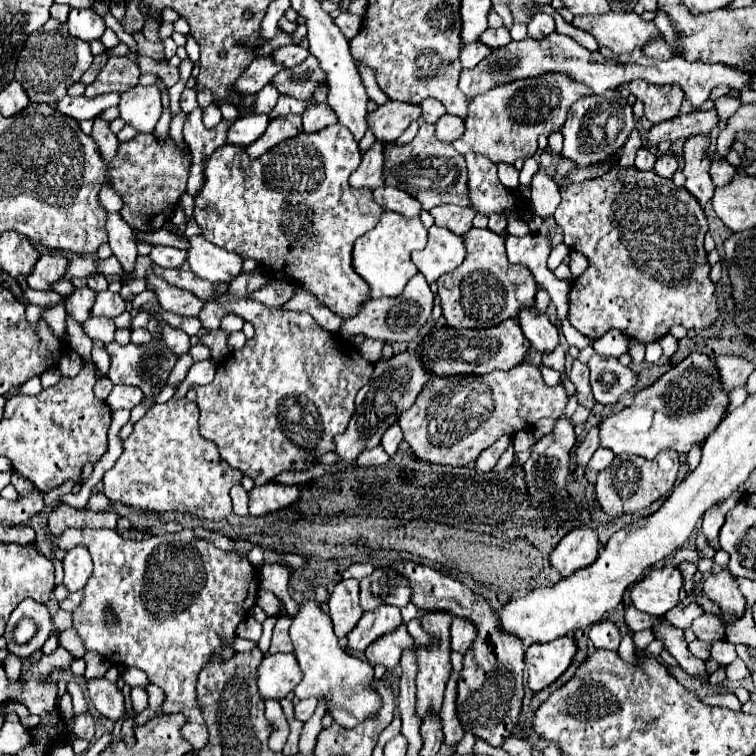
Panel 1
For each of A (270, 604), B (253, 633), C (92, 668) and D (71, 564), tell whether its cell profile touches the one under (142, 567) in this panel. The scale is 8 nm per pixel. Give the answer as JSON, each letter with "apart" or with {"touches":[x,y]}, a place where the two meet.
{"A":{"touches":[256,596]},"B":{"touches":[238,624]},"C":{"touches":[101,654]},"D":{"touches":[91,560]}}

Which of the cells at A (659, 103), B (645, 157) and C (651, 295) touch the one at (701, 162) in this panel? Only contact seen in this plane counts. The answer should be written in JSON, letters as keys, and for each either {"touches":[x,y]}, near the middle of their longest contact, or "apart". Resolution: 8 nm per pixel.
{"A":"apart","B":"apart","C":{"touches":[694,197]}}

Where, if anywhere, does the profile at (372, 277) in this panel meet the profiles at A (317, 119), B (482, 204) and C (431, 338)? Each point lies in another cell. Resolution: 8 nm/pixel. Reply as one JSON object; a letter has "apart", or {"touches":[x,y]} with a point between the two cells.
{"A":"apart","B":"apart","C":"apart"}

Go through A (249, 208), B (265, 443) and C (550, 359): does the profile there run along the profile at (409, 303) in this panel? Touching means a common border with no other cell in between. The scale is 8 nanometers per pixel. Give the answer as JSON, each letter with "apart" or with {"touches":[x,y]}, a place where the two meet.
{"A":{"touches":[358,309]},"B":{"touches":[343,338]},"C":"apart"}

